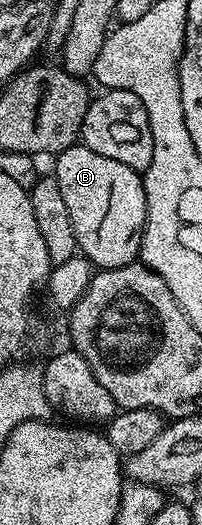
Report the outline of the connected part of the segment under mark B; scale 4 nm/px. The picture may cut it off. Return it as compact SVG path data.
M81 143L68 146L57 154L55 161L58 162L52 176L60 183L81 256L99 270L135 264L142 251L142 232L146 226L143 174L124 167L124 163L116 163L116 159L96 155L96 151Z

